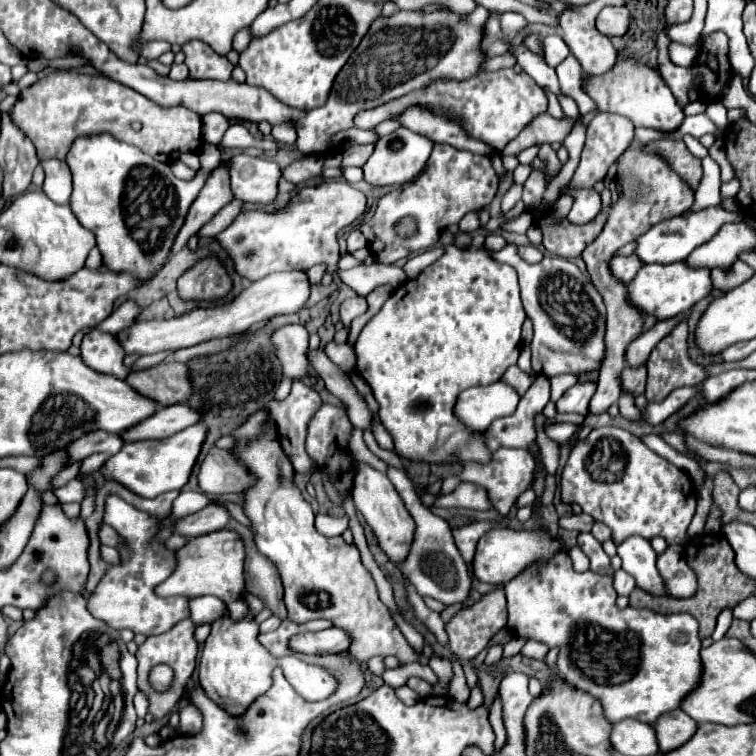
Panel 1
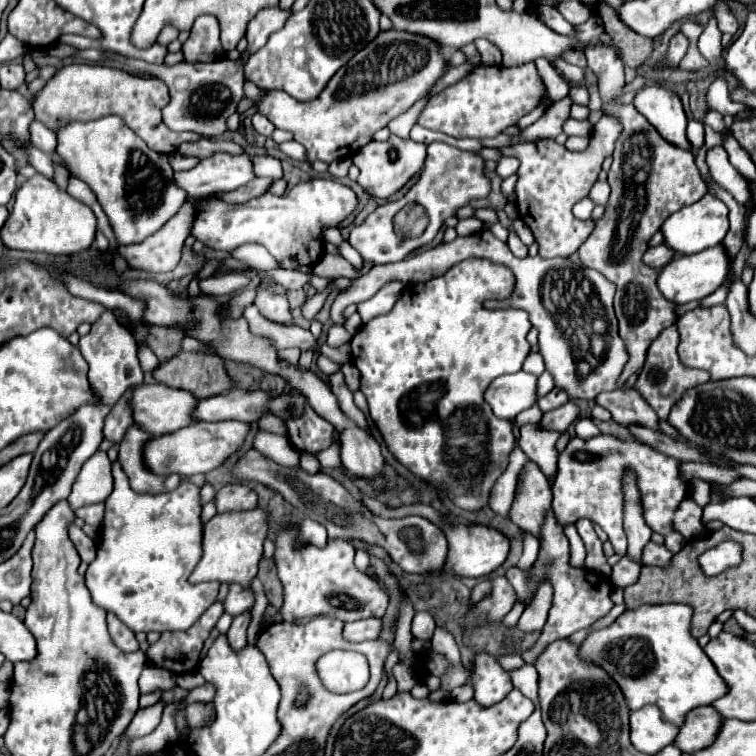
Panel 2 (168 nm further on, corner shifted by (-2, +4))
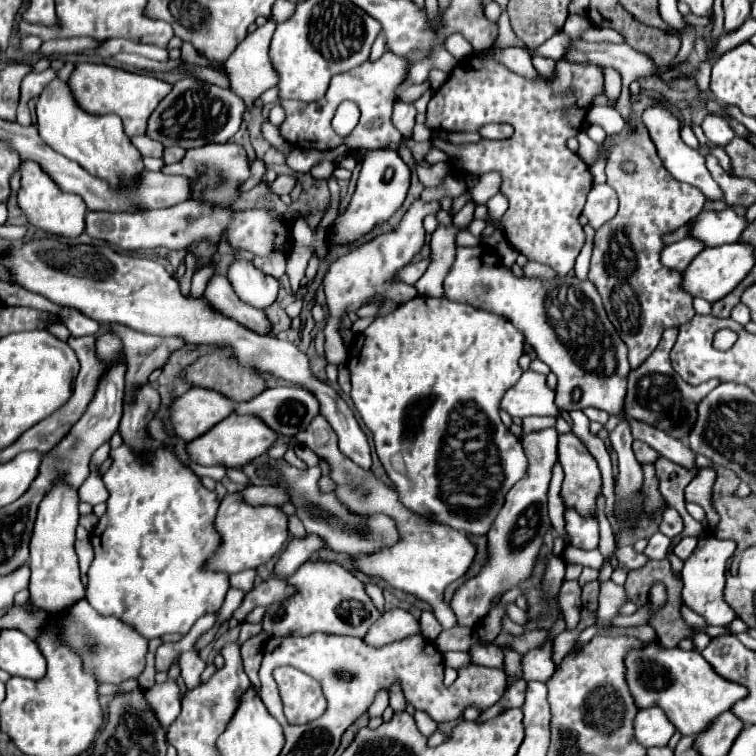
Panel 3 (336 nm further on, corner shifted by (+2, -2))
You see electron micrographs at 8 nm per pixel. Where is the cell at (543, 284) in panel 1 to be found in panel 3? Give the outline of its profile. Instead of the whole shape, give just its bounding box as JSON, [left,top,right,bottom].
[444,245,642,521]

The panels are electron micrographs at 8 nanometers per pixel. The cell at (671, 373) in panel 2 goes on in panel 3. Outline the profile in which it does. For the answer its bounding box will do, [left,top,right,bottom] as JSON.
[626,329,720,441]

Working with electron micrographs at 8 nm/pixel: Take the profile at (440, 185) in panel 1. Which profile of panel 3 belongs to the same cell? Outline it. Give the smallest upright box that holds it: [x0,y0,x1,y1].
[324,201,440,363]

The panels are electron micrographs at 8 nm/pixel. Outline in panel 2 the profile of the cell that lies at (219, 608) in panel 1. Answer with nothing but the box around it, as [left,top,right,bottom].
[222,585,254,615]

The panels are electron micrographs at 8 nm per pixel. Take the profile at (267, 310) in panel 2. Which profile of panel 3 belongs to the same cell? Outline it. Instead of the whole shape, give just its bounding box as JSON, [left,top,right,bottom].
[228,259,278,309]

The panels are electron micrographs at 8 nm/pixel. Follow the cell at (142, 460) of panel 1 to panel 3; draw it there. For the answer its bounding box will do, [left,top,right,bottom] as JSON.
[186,415,280,467]

